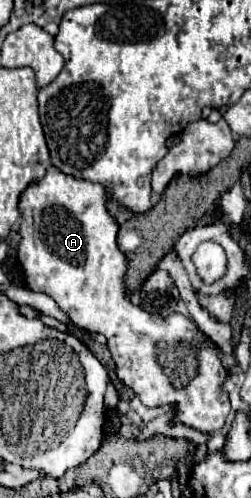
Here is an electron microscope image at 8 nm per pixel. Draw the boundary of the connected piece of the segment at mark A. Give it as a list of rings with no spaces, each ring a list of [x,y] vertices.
[[[49,167],[39,183],[33,183],[25,189],[19,207],[21,207],[19,263],[27,287],[53,297],[59,309],[65,311],[77,327],[107,337],[107,347],[113,355],[117,377],[135,391],[135,395],[141,399],[143,405],[161,407],[169,403],[177,411],[171,425],[183,423],[205,435],[219,431],[225,425],[231,407],[229,407],[229,395],[223,391],[227,369],[221,363],[217,345],[205,333],[201,333],[191,319],[183,317],[181,313],[173,313],[162,318],[157,314],[145,313],[143,309],[139,309],[129,301],[125,293],[127,259],[117,247],[119,227],[105,209],[105,189],[99,183],[81,181],[61,173],[55,167]]]

